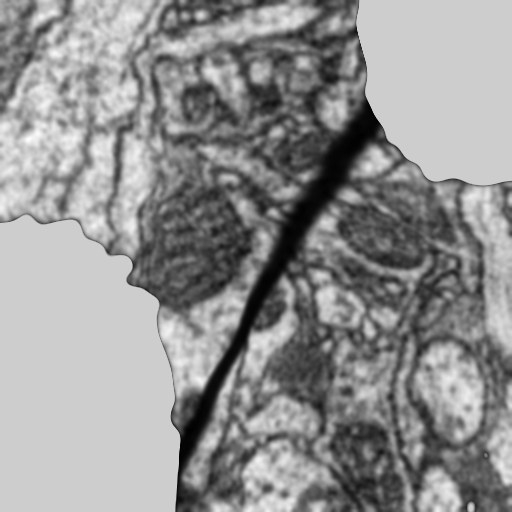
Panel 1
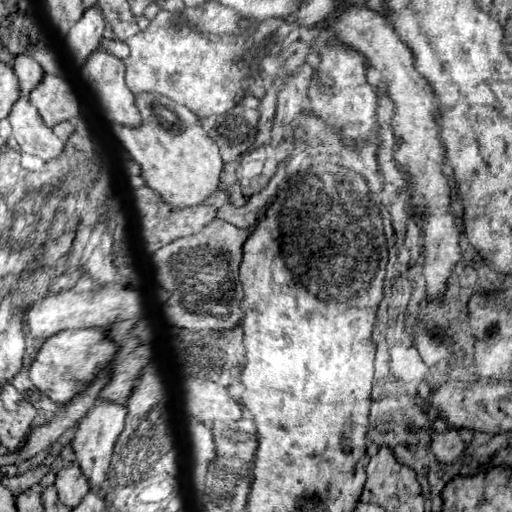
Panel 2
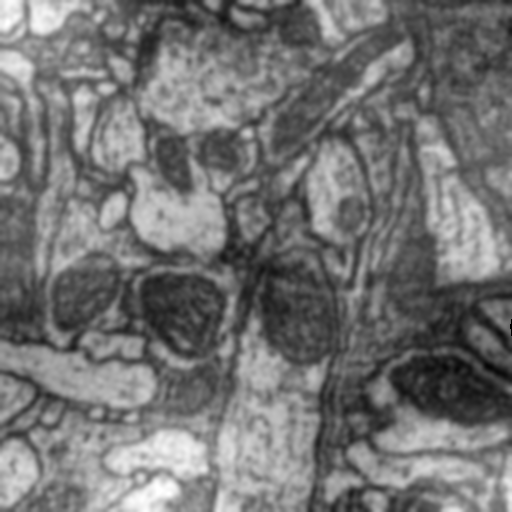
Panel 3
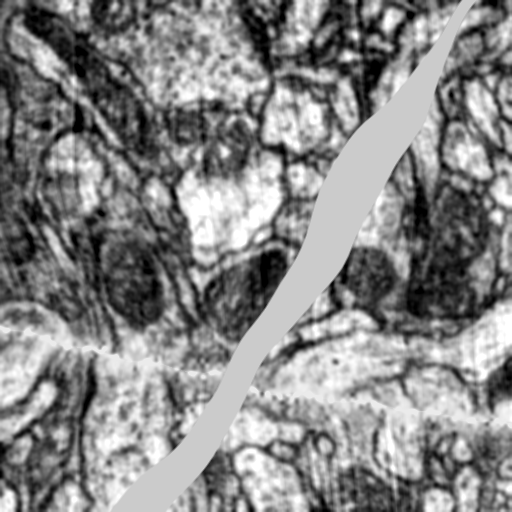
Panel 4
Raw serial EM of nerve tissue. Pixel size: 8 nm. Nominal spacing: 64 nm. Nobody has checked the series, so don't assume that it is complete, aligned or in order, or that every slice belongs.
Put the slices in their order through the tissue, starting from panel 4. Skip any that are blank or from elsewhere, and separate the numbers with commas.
4, 3, 2, 1

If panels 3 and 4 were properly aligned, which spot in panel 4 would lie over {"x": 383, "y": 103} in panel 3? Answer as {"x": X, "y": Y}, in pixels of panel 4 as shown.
{"x": 32, "y": 85}

